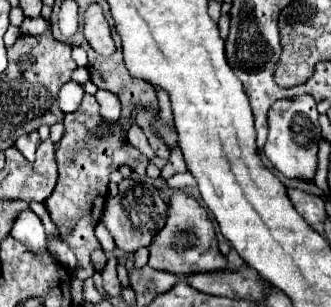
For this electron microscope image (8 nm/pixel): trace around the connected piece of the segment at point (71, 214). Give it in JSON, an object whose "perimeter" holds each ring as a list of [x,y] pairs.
{"perimeter":[[[84,96],[80,108],[64,116],[64,126],[66,126],[66,132],[56,150],[60,178],[58,178],[56,190],[46,200],[44,206],[52,222],[58,226],[62,240],[70,246],[70,250],[78,258],[78,264],[74,268],[76,278],[86,280],[94,274],[90,254],[96,248],[100,248],[100,242],[94,236],[94,226],[100,222],[104,202],[108,198],[108,176],[112,170],[124,164],[130,166],[134,160],[140,158],[140,152],[126,142],[126,136],[122,134],[120,124],[114,124],[112,128],[100,126],[98,102],[94,96]]]}

